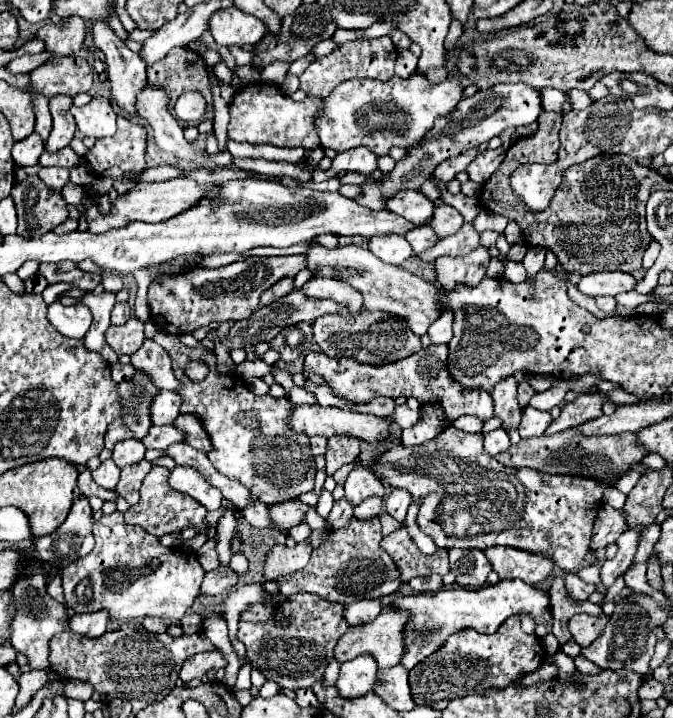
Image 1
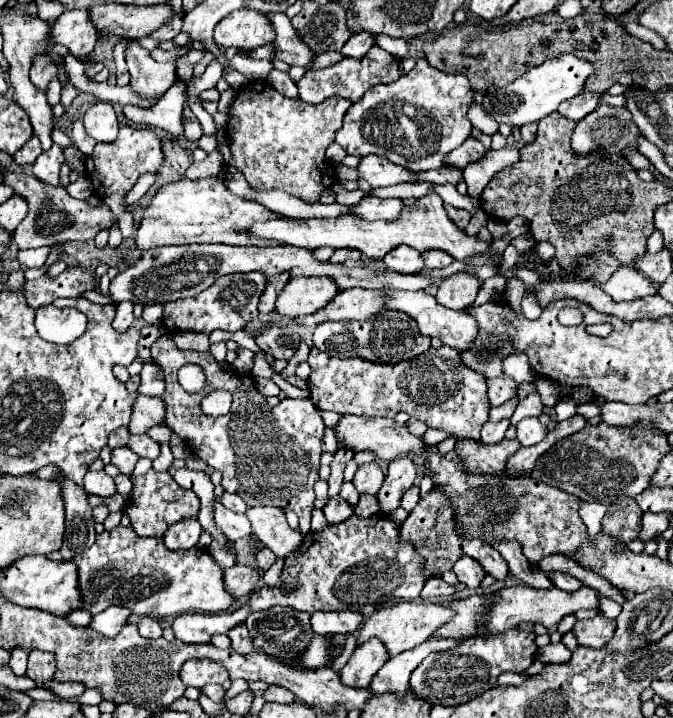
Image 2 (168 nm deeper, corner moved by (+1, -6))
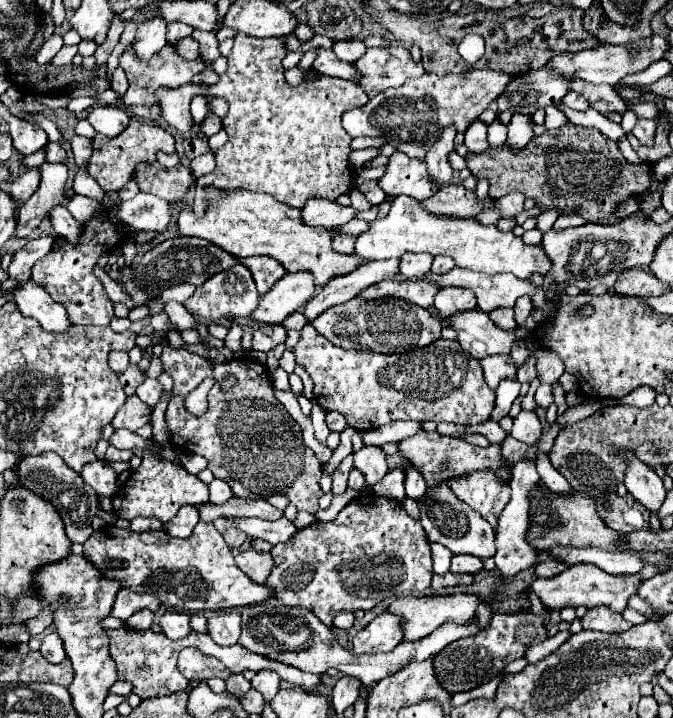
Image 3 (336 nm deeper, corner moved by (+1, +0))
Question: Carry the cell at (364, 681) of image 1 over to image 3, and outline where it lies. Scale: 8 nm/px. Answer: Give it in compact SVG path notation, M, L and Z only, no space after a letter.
M383 612L367 628L357 632L353 638L353 654L375 654L389 652L403 640L401 620L397 616Z

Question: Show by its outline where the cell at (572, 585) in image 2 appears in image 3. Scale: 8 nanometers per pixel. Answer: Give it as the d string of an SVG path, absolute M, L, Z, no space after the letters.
M545 558L545 560L539 560L535 564L535 574L541 576L541 578L549 578L549 576L557 576L559 572L563 572L567 566L563 562L555 562L551 558Z

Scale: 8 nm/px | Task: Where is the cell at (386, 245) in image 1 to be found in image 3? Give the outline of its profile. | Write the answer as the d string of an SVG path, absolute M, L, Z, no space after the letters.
M405 254L401 258L401 274L407 278L425 276L429 272L429 254Z

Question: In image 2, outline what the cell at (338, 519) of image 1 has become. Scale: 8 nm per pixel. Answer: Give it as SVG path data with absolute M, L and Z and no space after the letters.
M345 482L345 484L343 484L339 496L341 496L349 506L355 506L355 504L357 504L357 498L359 498L359 494L357 494L357 490L355 490L355 486L353 486L351 482Z

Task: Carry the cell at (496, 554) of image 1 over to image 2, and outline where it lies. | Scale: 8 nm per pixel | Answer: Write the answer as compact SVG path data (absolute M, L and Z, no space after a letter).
M463 540L461 548L463 548L463 554L469 554L471 558L475 558L483 566L483 570L489 576L493 576L495 580L501 582L511 576L505 558L497 550L493 550L493 546L485 544L481 540Z

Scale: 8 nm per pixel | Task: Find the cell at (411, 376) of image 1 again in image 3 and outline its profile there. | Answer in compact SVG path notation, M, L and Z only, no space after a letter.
M305 324L293 348L297 364L311 376L315 400L327 412L341 412L349 426L365 432L395 420L435 420L481 424L489 420L495 392L485 384L477 358L461 350L459 342L435 340L409 354L375 354L371 350L343 350L333 346L311 324Z

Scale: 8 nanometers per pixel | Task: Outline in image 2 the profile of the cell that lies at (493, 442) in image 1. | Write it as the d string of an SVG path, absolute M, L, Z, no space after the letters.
M503 420L503 422L487 422L481 430L481 442L491 446L491 444L497 444L501 442L501 438L505 438L505 430L509 428L509 420Z

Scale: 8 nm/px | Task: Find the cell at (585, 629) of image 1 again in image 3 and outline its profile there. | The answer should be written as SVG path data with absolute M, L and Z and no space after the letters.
M597 606L587 610L585 618L583 618L583 628L585 630L599 630L599 632L625 632L629 630L633 624L627 622L621 614L605 608L605 606Z

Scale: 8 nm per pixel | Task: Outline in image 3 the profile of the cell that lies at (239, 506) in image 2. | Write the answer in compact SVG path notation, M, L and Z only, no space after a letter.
M213 480L211 484L209 484L209 502L211 504L225 504L225 500L229 500L233 496L233 492L231 492L231 488L229 488L229 484L225 484L225 482L221 482L221 480Z

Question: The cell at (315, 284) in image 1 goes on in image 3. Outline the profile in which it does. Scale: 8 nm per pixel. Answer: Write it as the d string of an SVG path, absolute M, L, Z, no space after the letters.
M285 274L265 296L259 298L259 304L249 318L259 324L281 324L291 312L301 310L315 292L313 274Z

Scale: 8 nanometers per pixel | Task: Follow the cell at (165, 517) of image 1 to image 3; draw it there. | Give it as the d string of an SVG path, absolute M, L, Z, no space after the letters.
M153 437L146 440L149 445L143 452L143 462L139 468L131 470L129 480L113 494L113 510L119 518L125 520L133 520L137 516L143 518L157 518L161 522L169 522L177 510L185 504L193 504L193 506L201 506L205 502L209 502L209 492L207 492L207 484L203 484L197 476L187 474L179 464L173 464L167 460L161 460L155 455L155 448L162 448L166 442L158 442Z

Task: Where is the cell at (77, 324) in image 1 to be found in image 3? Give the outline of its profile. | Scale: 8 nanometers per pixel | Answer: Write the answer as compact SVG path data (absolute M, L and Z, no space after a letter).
M31 280L15 288L13 302L23 316L35 318L47 332L65 332L71 326L65 308Z

